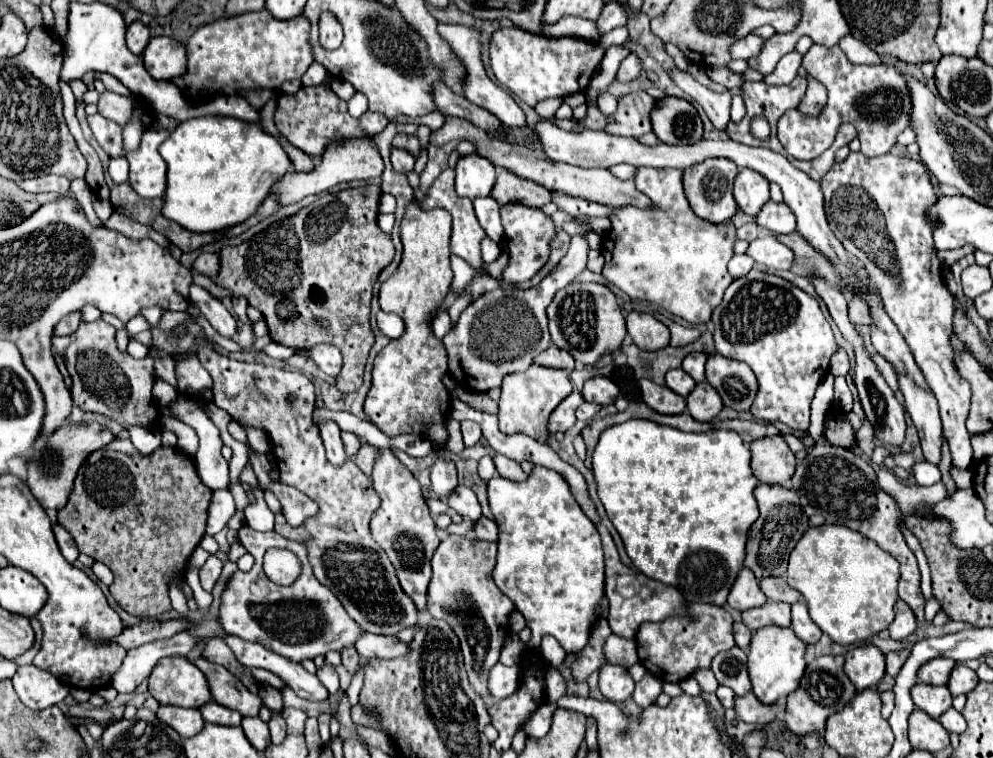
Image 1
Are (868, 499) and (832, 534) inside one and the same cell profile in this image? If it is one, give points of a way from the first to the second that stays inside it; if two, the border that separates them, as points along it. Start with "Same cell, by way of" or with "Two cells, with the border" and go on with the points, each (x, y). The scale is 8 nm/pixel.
Two cells, with the border (826, 523), (845, 525), (847, 528), (861, 533), (866, 539), (872, 540), (877, 544), (882, 551), (888, 552), (893, 556), (897, 562)

